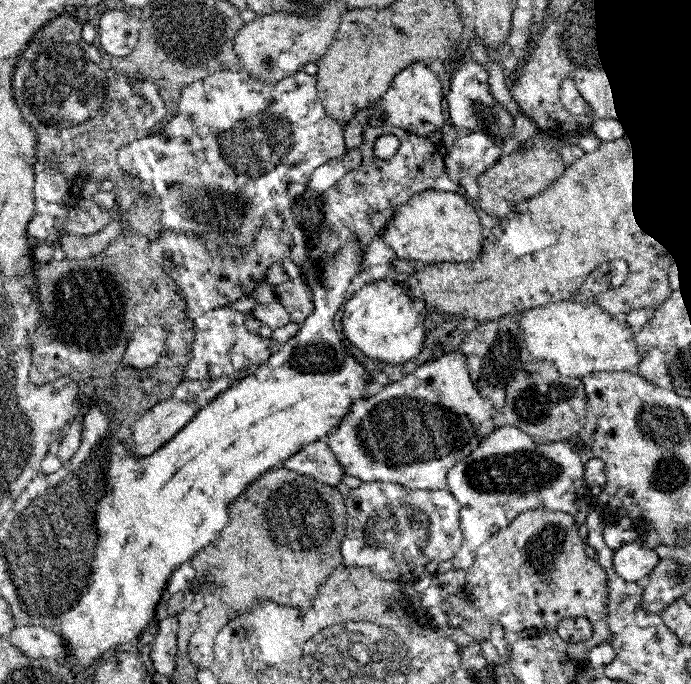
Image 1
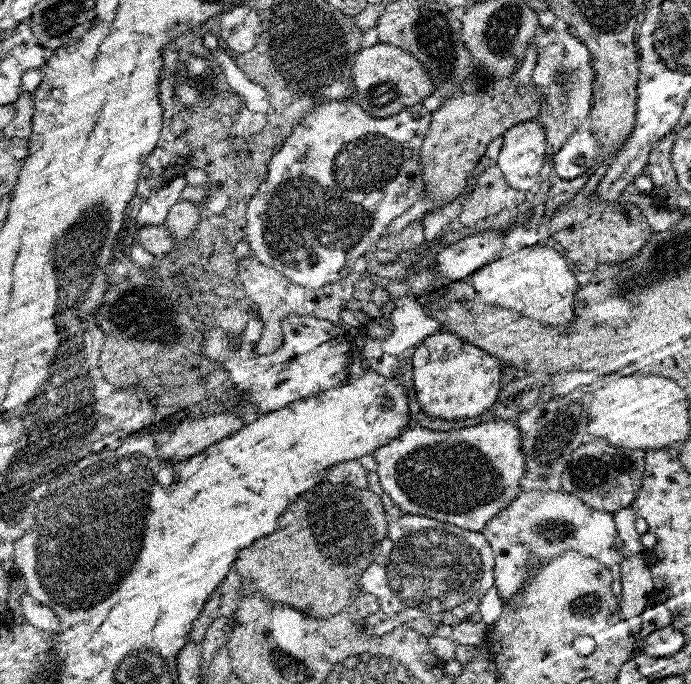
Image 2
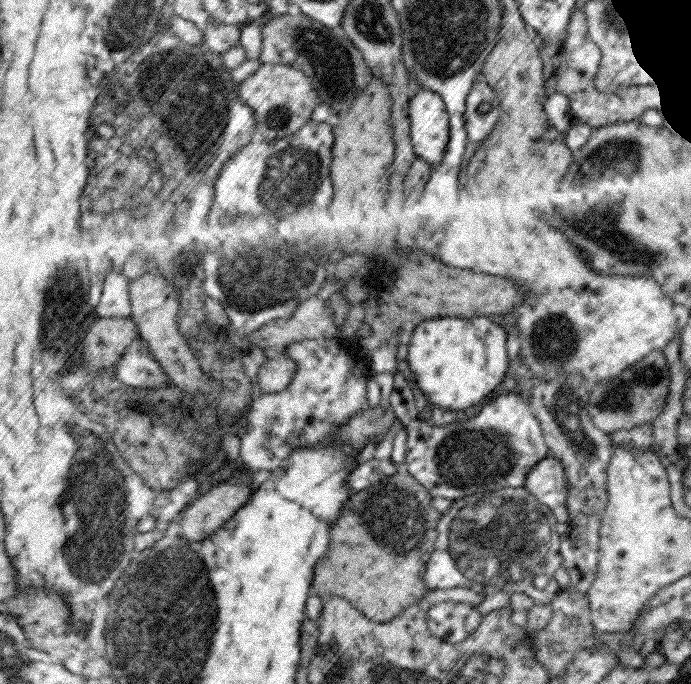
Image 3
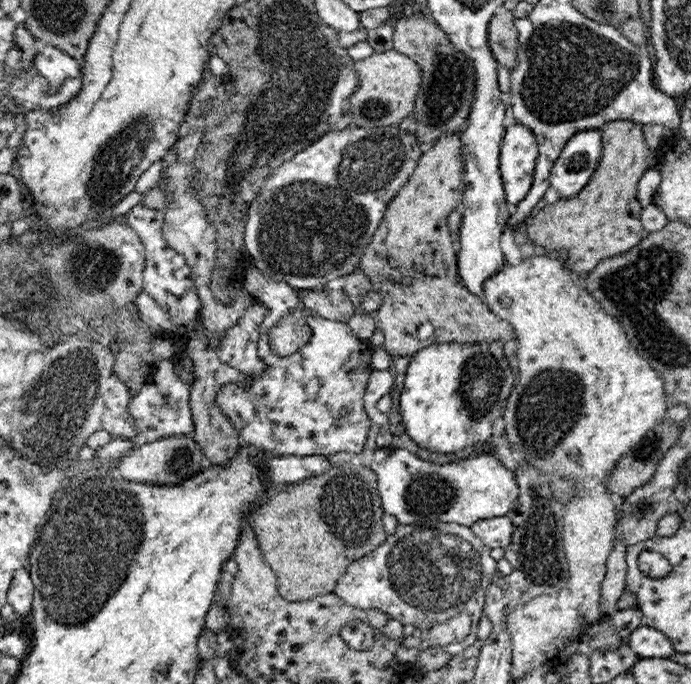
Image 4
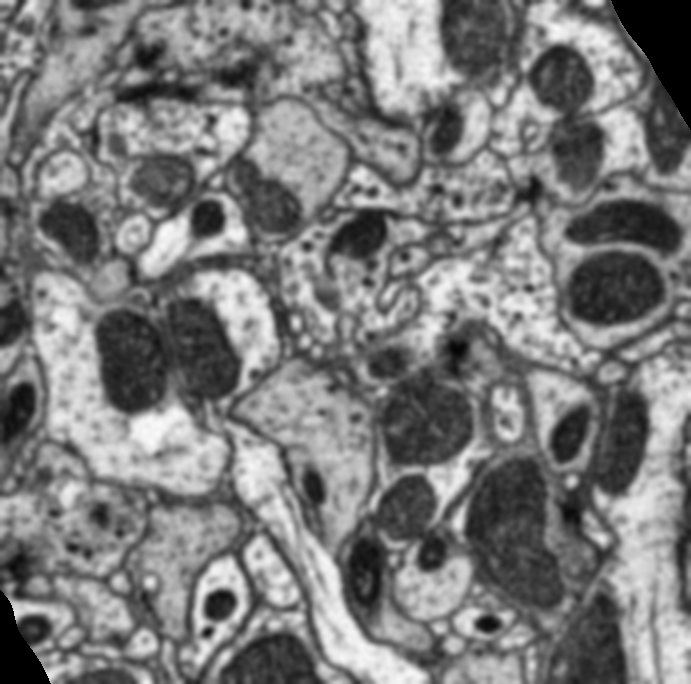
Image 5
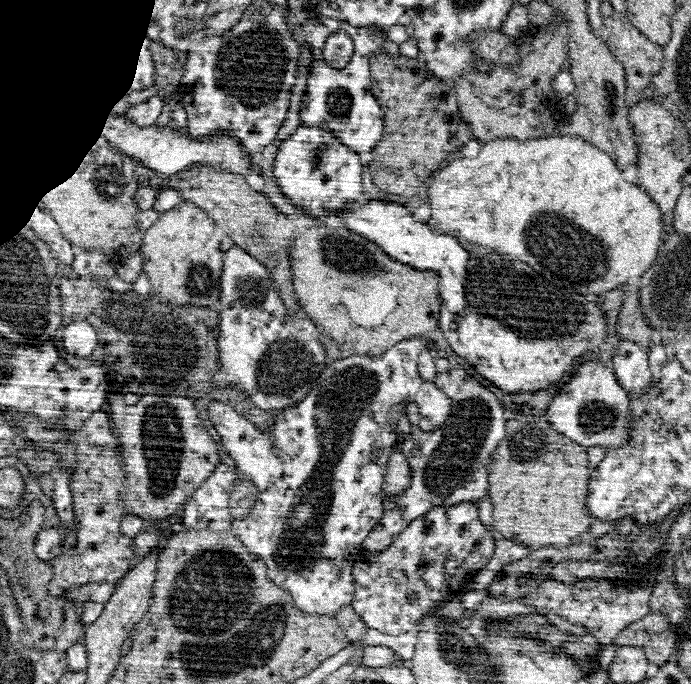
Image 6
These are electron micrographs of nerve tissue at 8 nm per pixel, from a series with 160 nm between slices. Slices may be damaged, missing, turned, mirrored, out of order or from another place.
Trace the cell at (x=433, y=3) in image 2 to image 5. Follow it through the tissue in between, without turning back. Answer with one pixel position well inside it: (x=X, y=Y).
(x=367, y=576)

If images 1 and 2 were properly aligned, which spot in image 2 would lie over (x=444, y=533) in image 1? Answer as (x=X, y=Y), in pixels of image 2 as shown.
(x=480, y=580)

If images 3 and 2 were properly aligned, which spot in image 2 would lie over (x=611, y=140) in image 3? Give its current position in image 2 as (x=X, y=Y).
(x=688, y=231)

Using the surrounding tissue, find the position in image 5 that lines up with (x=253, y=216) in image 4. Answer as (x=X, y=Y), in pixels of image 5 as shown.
(x=485, y=413)

